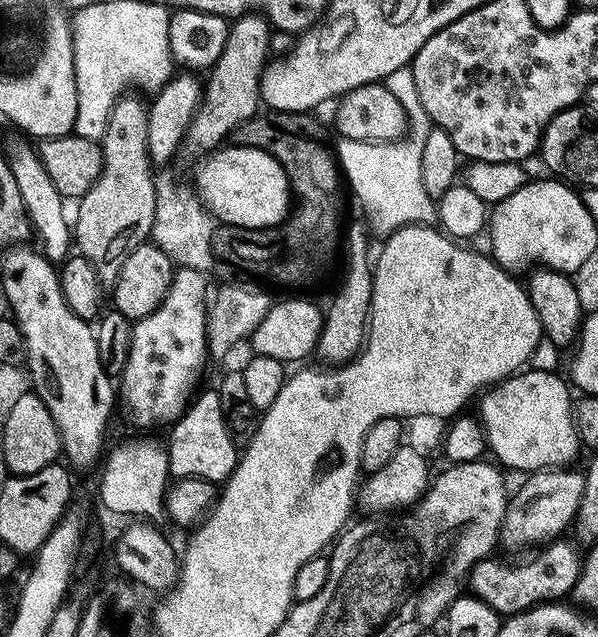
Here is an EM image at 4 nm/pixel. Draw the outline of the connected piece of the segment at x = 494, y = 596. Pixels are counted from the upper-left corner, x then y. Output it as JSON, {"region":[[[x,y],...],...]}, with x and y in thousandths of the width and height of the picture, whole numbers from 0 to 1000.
{"region":[[[923,848],[898,862],[891,876],[871,882],[834,882],[829,873],[808,876],[779,903],[779,920],[788,931],[806,940],[838,967],[871,964],[898,948],[915,948],[925,942],[943,942],[958,931],[970,903],[973,870],[963,865],[957,851]]]}

